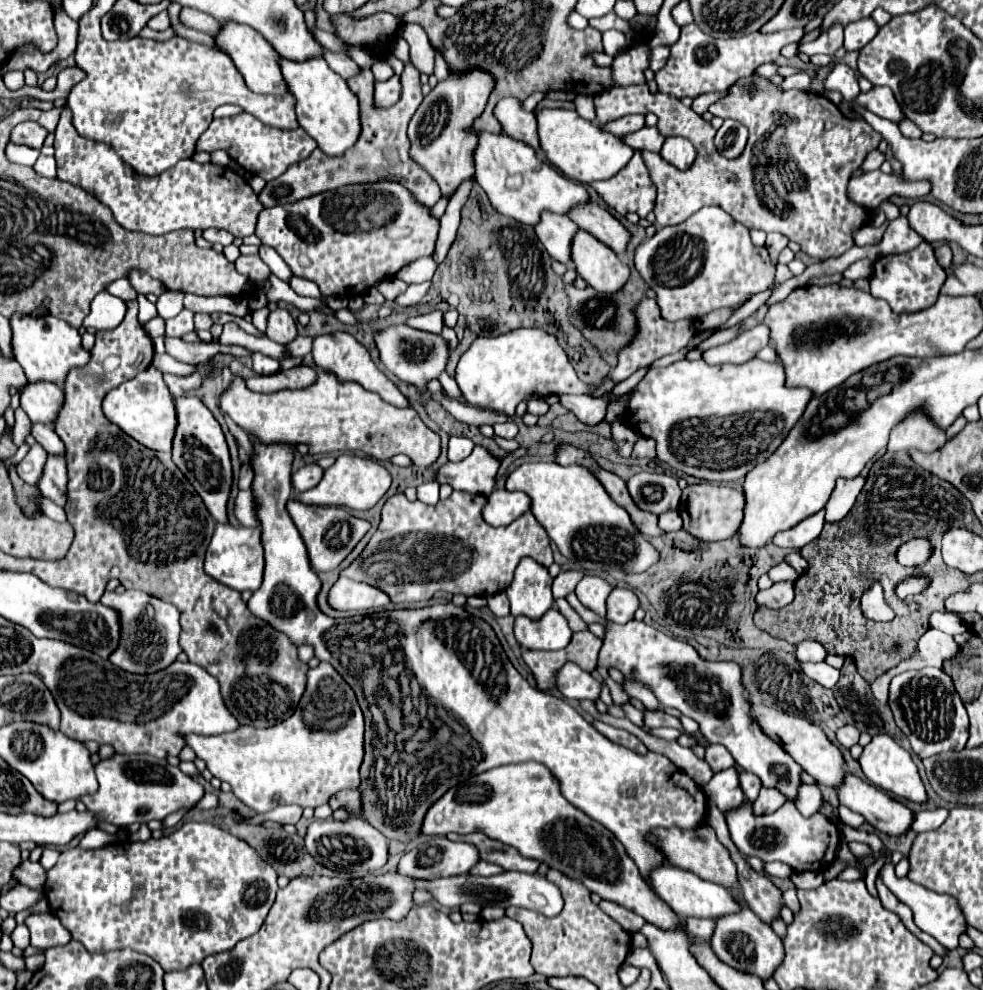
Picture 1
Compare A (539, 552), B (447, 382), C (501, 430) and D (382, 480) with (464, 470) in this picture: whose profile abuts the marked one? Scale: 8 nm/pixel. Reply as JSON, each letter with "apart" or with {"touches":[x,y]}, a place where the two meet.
{"A":{"touches":[470,492]},"B":"apart","C":"apart","D":"apart"}

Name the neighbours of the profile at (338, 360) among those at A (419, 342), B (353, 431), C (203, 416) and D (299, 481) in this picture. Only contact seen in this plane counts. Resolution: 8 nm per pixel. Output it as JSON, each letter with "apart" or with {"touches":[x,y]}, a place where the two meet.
{"A":{"touches":[388,374]},"B":{"touches":[362,387]},"C":"apart","D":"apart"}

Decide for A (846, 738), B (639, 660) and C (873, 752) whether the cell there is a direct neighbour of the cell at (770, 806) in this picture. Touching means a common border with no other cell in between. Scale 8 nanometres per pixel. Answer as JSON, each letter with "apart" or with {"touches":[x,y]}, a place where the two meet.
{"A":"apart","B":{"touches":[776,790]},"C":"apart"}

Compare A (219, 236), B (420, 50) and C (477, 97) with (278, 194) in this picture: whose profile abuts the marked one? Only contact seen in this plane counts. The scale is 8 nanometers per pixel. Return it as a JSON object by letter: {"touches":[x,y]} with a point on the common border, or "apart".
{"A":"apart","B":{"touches":[408,53]},"C":{"touches":[410,156]}}

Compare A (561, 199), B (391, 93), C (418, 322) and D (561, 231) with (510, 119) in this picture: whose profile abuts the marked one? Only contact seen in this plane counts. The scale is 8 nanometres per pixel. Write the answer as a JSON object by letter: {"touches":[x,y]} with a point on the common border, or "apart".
{"A":{"touches":[521,140]},"B":"apart","C":"apart","D":"apart"}

